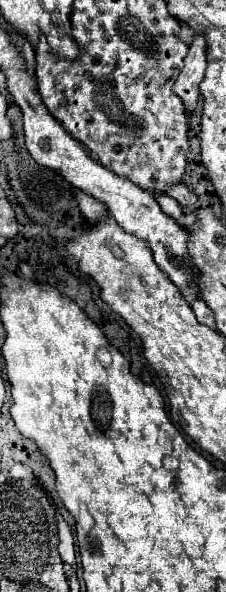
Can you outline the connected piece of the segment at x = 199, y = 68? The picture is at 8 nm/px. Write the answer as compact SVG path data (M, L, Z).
M197 33L185 57L181 75L177 77L177 83L173 87L173 91L183 99L187 113L191 113L197 107L199 83L203 81L205 69L207 69L207 41L205 33Z

